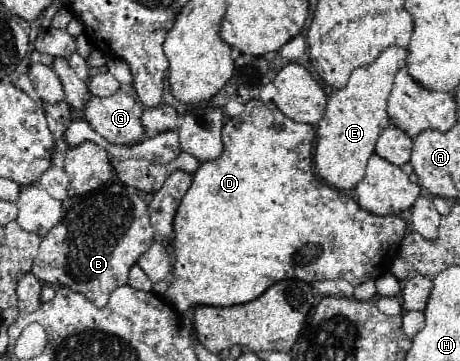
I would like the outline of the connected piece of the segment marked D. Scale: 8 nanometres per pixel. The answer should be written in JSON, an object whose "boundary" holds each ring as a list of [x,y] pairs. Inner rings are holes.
{"boundary":[[[249,100],[245,104],[245,112],[241,118],[229,118],[229,122],[223,128],[223,154],[217,160],[203,162],[199,170],[193,174],[193,182],[187,190],[187,194],[181,198],[181,204],[175,212],[171,230],[173,236],[169,240],[169,246],[175,254],[173,262],[173,282],[169,282],[169,288],[163,296],[163,300],[173,306],[179,314],[187,314],[197,306],[235,306],[235,304],[245,304],[261,296],[271,284],[285,280],[285,278],[301,278],[305,282],[317,282],[317,280],[327,280],[327,278],[345,278],[353,286],[363,284],[365,280],[377,280],[383,274],[389,272],[391,262],[399,254],[399,246],[405,236],[405,222],[399,216],[377,216],[367,210],[363,210],[355,200],[347,198],[345,194],[325,186],[319,182],[313,162],[311,162],[311,140],[313,140],[313,130],[307,124],[299,124],[291,118],[287,118],[273,102],[261,102],[261,100]]]}

